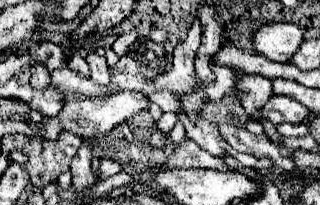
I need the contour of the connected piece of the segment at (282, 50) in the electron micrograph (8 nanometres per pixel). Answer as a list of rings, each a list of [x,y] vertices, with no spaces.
[[[295,23],[265,25],[255,33],[253,39],[255,51],[279,63],[289,61],[297,53],[301,43],[303,43],[303,33],[301,27],[297,27]]]

